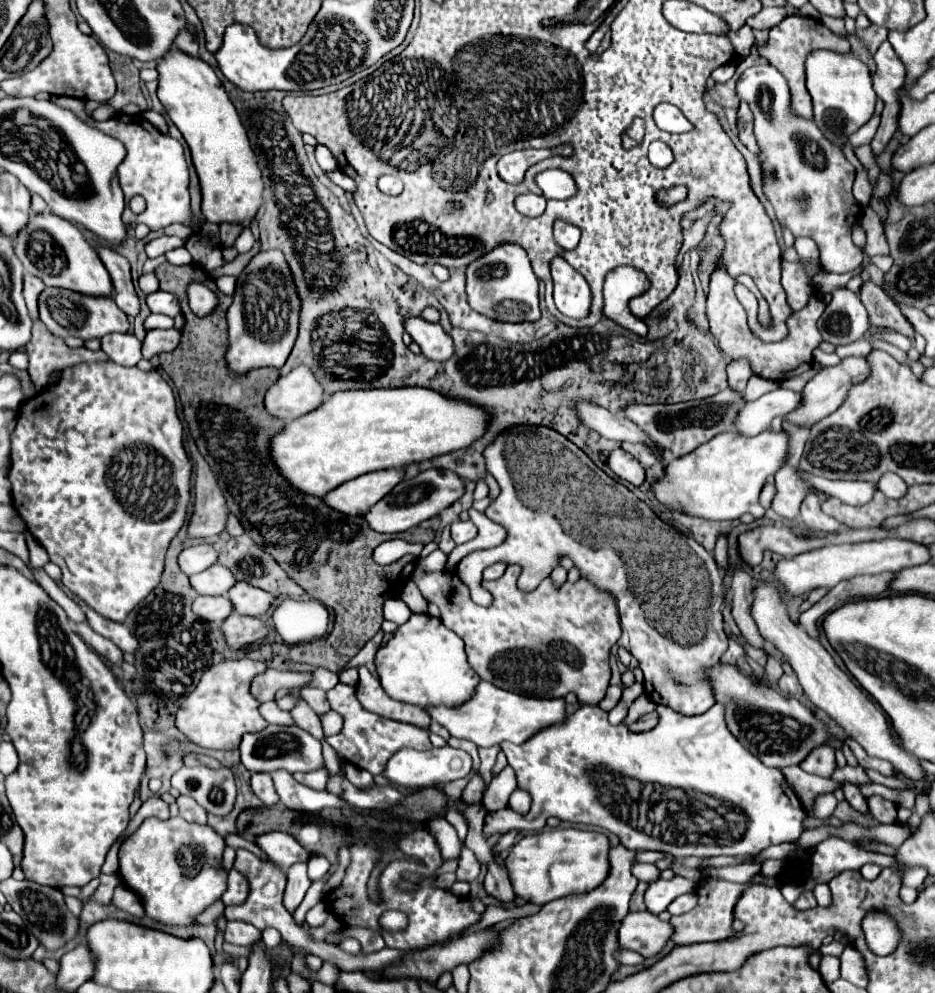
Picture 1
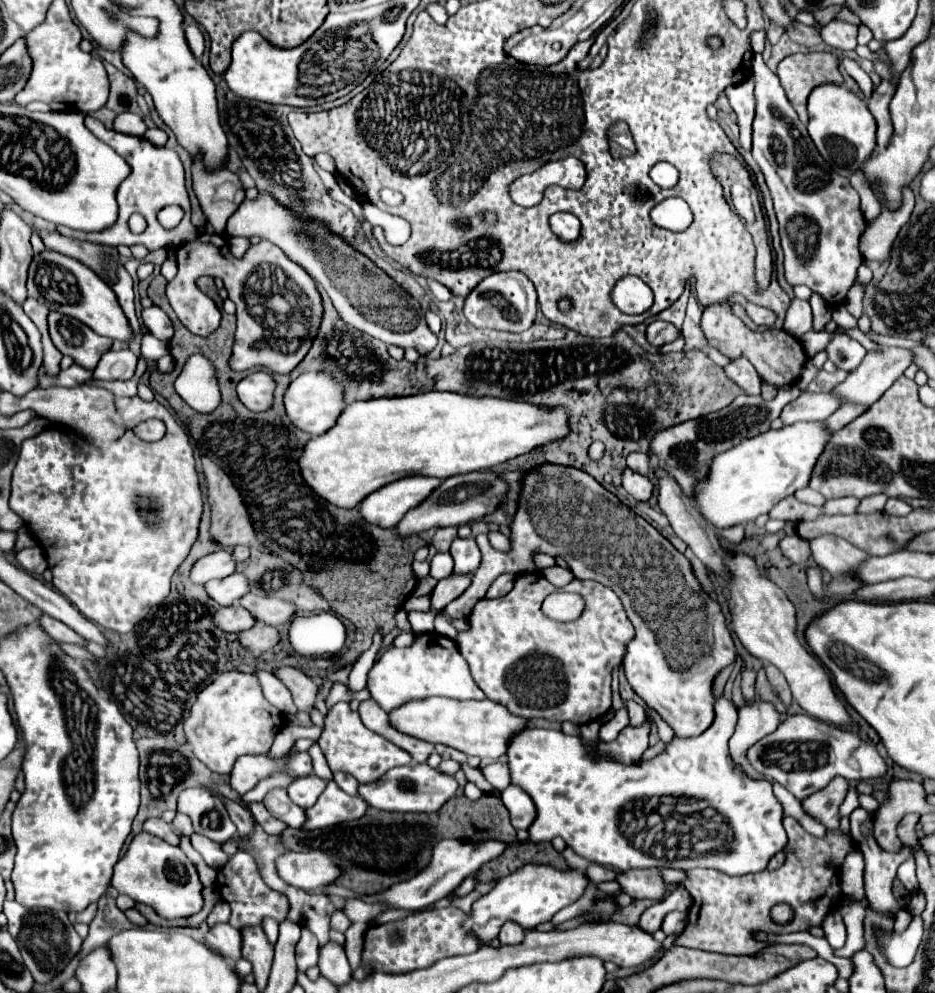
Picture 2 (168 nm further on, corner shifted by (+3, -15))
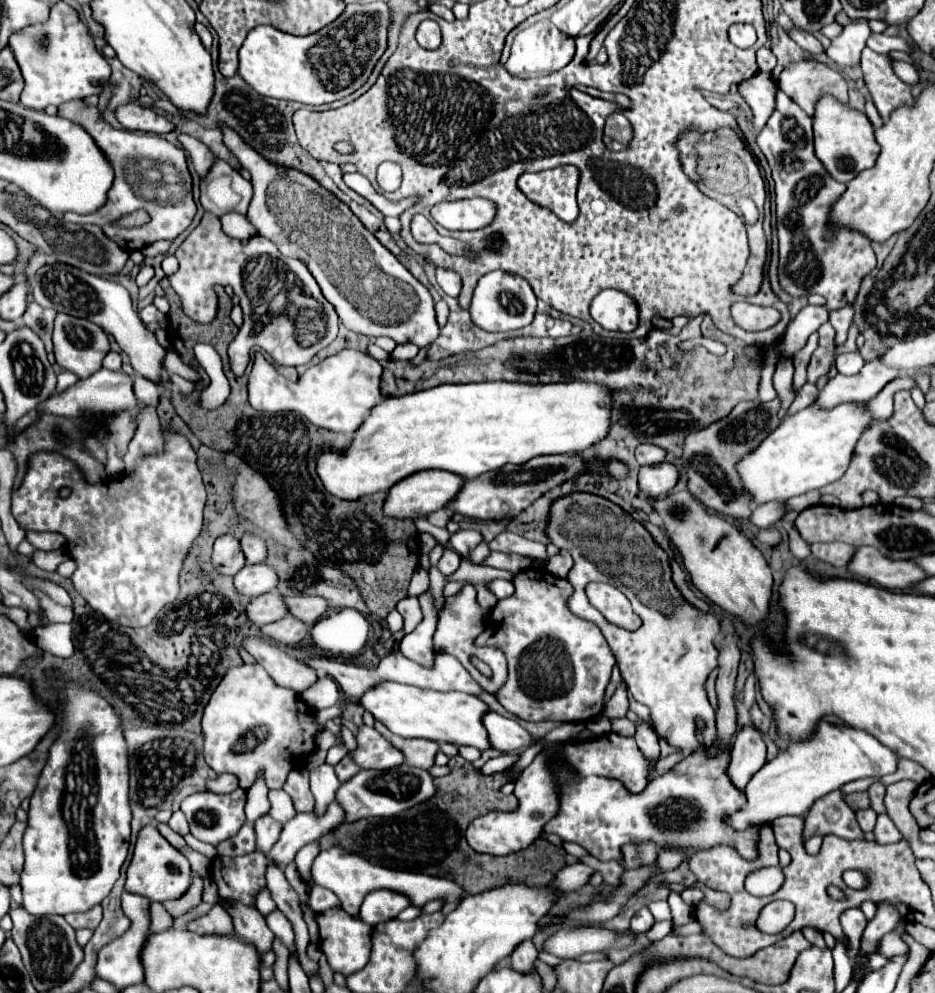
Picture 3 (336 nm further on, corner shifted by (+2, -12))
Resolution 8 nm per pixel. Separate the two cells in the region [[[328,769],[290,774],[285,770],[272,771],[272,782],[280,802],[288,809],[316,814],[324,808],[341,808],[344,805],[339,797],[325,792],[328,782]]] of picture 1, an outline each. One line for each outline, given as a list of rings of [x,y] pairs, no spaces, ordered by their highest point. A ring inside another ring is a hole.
[[[320,768],[316,771],[310,772],[298,772],[293,774],[294,780],[302,785],[306,785],[309,789],[325,790],[325,786],[328,782],[328,769]]]
[[[275,770],[271,776],[280,802],[288,809],[316,814],[324,808],[341,808],[344,805],[343,800],[325,790],[309,789],[306,785],[298,783],[288,771]]]

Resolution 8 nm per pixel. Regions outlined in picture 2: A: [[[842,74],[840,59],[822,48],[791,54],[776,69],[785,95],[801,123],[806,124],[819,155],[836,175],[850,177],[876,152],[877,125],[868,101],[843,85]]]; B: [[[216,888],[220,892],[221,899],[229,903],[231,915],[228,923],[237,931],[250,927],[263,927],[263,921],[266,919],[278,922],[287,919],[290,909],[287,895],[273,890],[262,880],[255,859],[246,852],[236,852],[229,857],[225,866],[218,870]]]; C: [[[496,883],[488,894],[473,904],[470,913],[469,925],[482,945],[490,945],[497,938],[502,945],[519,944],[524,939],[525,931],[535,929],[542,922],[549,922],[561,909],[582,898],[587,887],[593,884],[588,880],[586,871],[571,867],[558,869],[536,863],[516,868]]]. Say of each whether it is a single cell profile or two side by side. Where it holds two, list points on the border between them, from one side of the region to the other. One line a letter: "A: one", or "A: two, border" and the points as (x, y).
A: two, border (842, 85), (833, 82), (822, 83), (817, 85), (808, 94), (806, 124)
B: one
C: two, border (524, 931), (518, 923), (513, 920), (506, 920), (500, 926), (498, 937)

